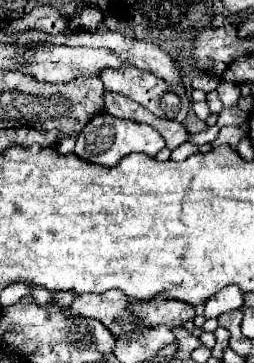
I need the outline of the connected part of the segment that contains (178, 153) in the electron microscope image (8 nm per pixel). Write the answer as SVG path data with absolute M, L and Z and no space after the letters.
M186 142L180 145L180 147L177 147L171 152L171 159L174 161L183 161L187 157L189 157L192 154L199 152L199 146L191 143Z

